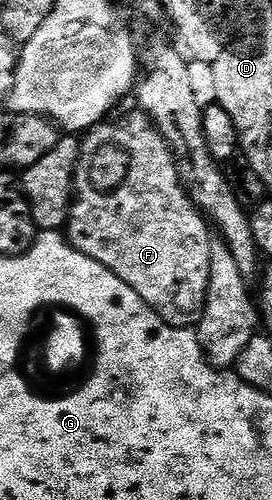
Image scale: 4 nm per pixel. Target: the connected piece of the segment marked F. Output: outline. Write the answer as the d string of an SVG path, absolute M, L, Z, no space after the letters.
M137 115L119 124L95 124L81 137L64 236L80 254L100 262L100 266L132 286L132 290L140 294L140 298L153 312L164 316L170 324L186 326L195 314L201 313L206 302L210 277L211 229L206 217L195 208L182 187L174 156L166 140L145 115Z

